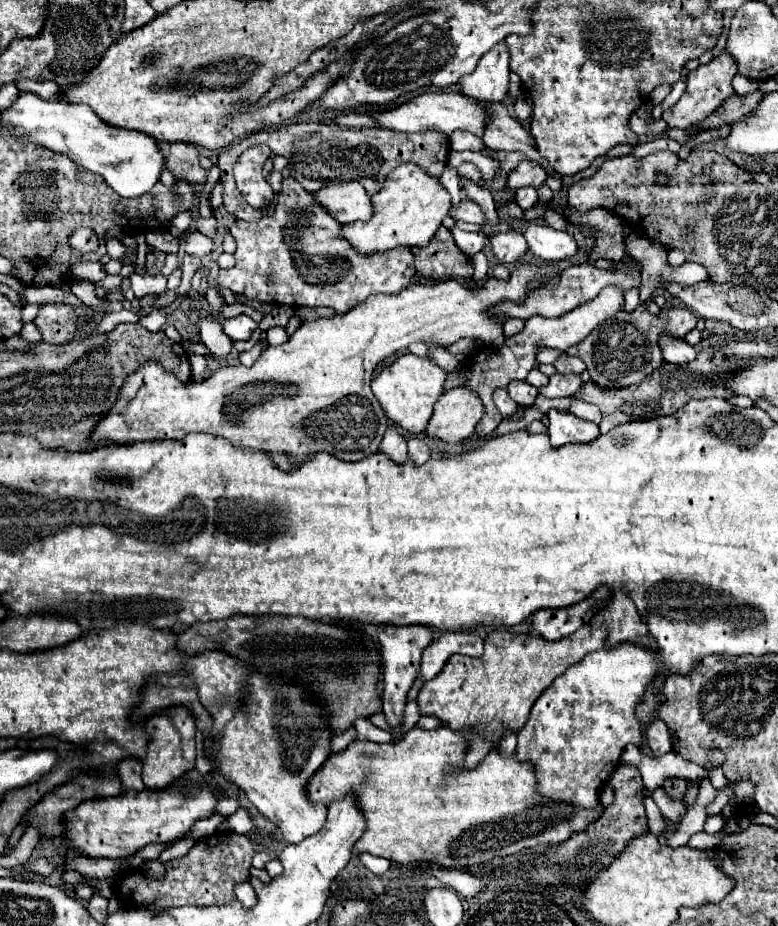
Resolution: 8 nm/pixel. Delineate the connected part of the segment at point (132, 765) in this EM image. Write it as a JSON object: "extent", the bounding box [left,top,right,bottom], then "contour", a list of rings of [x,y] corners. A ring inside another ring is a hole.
{"extent":[118,758,144,790],"contour":[[[124,758],[118,762],[118,776],[122,780],[122,786],[124,790],[128,788],[144,788],[144,782],[142,782],[142,764],[138,758]]]}

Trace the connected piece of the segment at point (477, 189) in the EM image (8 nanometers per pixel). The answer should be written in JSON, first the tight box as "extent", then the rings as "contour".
{"extent":[462,178,498,224],"contour":[[[462,178],[462,188],[464,188],[468,200],[474,200],[476,204],[480,204],[480,208],[484,208],[484,212],[488,212],[488,224],[496,224],[498,222],[496,220],[496,216],[498,216],[496,214],[496,202],[494,202],[490,190],[472,182],[470,178]]]}

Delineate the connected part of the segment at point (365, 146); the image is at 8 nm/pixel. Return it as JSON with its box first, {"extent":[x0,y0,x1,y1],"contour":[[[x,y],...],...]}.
{"extent":[218,122,448,212],"contour":[[[302,122],[302,124],[284,124],[280,128],[260,130],[248,134],[244,140],[234,142],[218,156],[218,166],[222,170],[220,178],[224,180],[224,208],[232,212],[236,208],[236,196],[240,196],[236,182],[234,182],[234,164],[238,156],[252,148],[254,142],[268,144],[268,148],[276,156],[288,158],[290,174],[296,176],[296,180],[302,180],[304,188],[318,190],[322,184],[336,182],[336,180],[360,180],[364,188],[368,188],[370,194],[376,194],[386,176],[402,162],[414,162],[422,164],[426,172],[432,172],[436,176],[442,174],[446,160],[448,160],[448,138],[442,132],[416,132],[416,134],[400,134],[400,132],[388,132],[384,128],[340,128],[334,124],[316,124],[316,122]]]}

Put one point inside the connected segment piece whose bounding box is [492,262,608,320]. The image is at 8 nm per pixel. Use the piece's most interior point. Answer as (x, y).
(580, 282)

